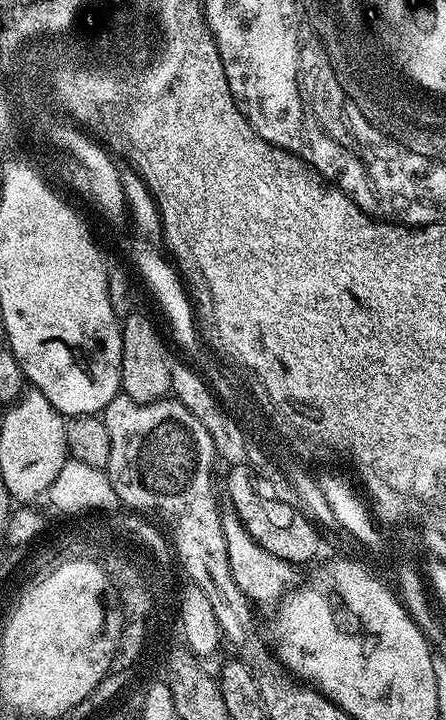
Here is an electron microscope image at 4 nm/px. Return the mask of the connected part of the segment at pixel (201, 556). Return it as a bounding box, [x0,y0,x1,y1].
[127,484,232,622]

